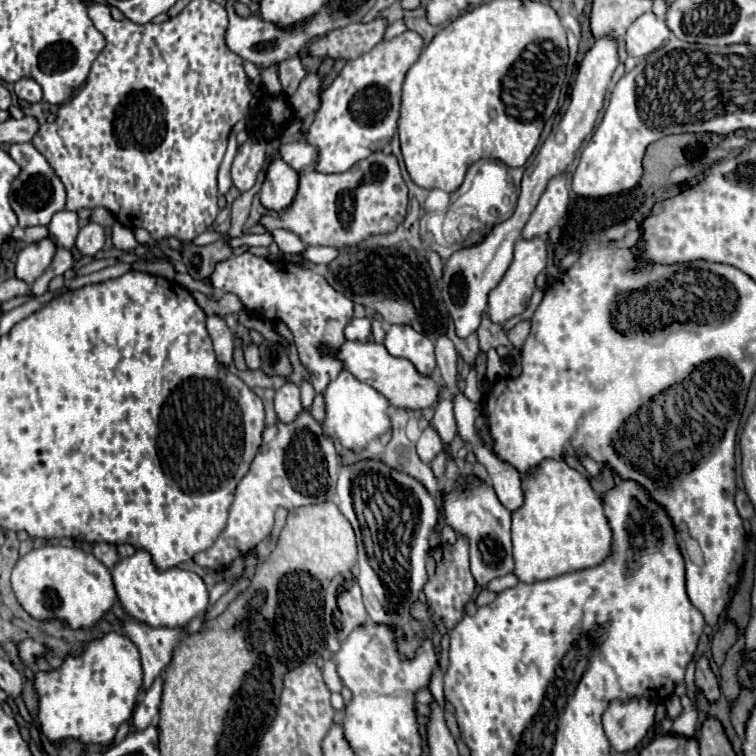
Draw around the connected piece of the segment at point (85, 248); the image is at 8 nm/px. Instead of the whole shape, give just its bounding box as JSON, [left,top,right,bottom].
[76,222,106,256]

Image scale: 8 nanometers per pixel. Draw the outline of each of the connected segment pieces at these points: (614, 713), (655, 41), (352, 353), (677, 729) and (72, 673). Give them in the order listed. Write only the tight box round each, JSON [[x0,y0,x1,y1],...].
[[602,698,656,752],[624,12,670,56],[338,340,440,410],[672,694,698,736],[34,632,140,746]]

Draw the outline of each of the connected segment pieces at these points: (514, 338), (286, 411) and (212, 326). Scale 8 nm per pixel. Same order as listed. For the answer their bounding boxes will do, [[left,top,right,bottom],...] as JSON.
[[508,322,530,350],[274,382,302,424],[206,316,234,366]]

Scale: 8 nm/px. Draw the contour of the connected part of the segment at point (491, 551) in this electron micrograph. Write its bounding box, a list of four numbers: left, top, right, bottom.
[444,480,514,586]

